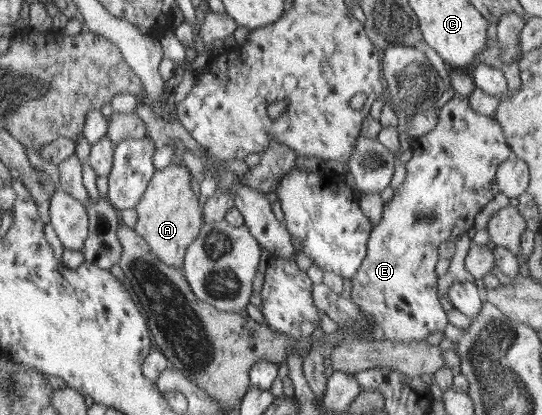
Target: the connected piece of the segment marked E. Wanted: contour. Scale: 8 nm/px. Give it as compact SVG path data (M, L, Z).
M455 93L439 109L438 120L435 127L424 135L412 138L410 149L412 153L411 158L404 163L404 179L401 184L395 188L391 200L386 204L383 204L380 220L376 225L372 226L371 231L369 232L364 258L359 267L357 267L355 274L350 279L351 294L349 297L359 311L363 312L363 314L367 314L367 316L371 316L371 320L373 324L375 324L375 331L379 337L391 342L399 342L401 344L409 344L409 342L425 340L431 333L435 333L437 331L442 332L445 328L447 323L446 315L440 307L439 301L437 301L437 295L435 295L438 279L435 277L435 264L438 260L437 247L441 242L453 239L473 227L473 219L475 219L475 215L477 215L477 213L481 211L481 208L484 207L488 201L491 201L491 199L495 197L495 194L499 192L498 185L494 180L498 165L512 155L512 151L506 144L504 135L502 134L501 126L494 120L494 118L490 118L473 111L470 108L468 98L464 98L462 95Z

